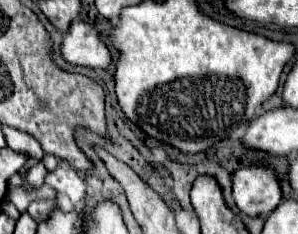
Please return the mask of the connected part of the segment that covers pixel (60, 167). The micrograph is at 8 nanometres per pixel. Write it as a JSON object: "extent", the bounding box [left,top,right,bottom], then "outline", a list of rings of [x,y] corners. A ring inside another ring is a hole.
{"extent":[45,160,85,206],"outline":[[[61,160],[57,164],[57,168],[47,174],[45,184],[49,184],[51,188],[55,188],[57,192],[65,192],[71,198],[73,206],[81,206],[83,204],[85,184],[83,184],[81,176],[77,174],[77,170],[71,168],[65,160]]]}

